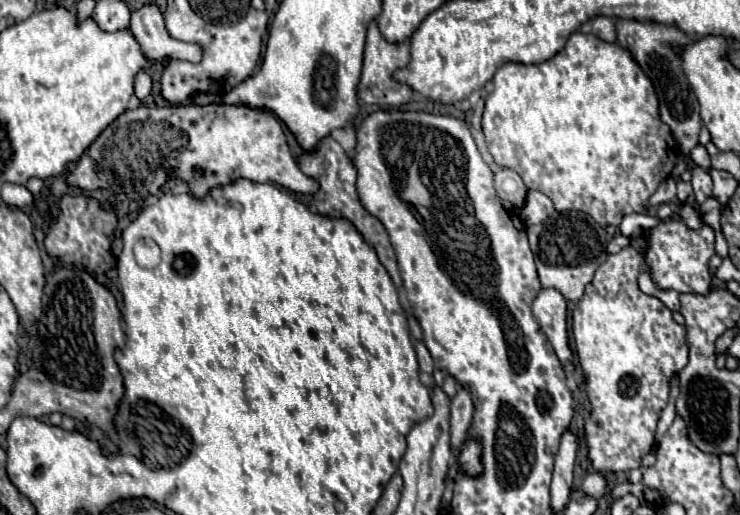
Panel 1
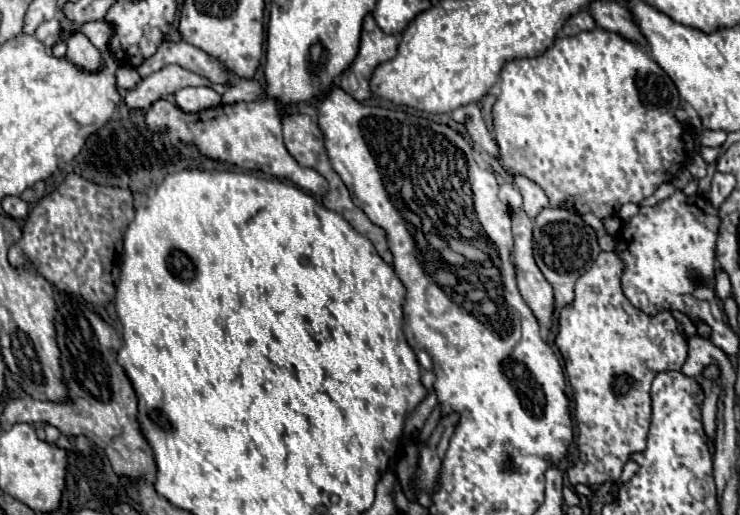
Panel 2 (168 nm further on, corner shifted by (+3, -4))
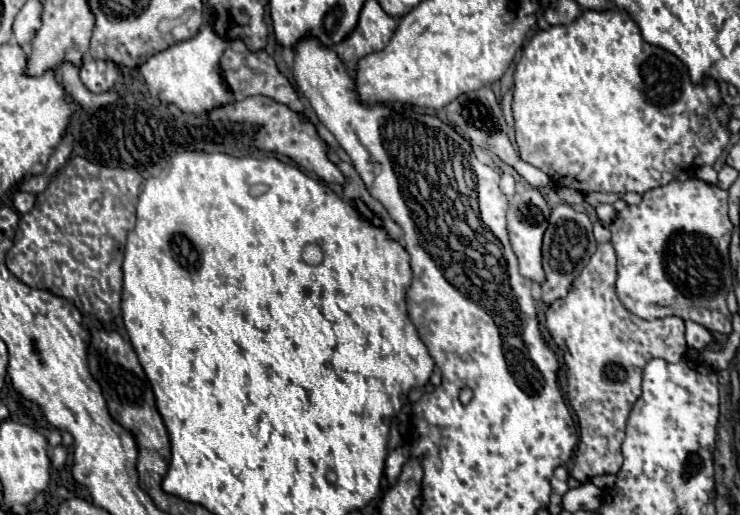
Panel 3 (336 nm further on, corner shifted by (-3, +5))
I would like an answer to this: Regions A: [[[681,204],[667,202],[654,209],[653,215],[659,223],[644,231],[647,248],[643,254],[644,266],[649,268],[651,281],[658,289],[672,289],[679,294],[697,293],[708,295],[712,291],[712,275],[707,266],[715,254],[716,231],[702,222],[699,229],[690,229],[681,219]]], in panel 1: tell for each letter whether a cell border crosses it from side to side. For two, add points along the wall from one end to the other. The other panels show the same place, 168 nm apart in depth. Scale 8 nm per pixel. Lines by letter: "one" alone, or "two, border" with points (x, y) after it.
A: one

